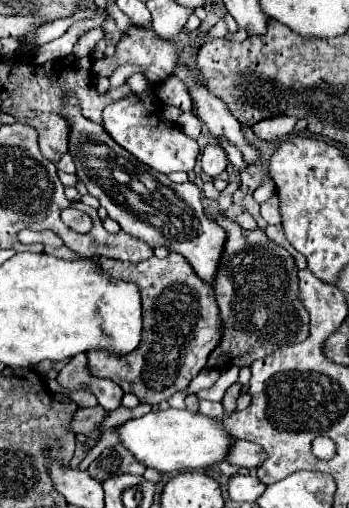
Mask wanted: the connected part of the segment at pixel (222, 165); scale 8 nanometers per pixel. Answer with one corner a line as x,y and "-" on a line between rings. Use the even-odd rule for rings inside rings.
206,145
202,155
200,155
200,163
202,163
202,171
210,177
218,177
220,173
226,171
228,159
226,153
220,145

